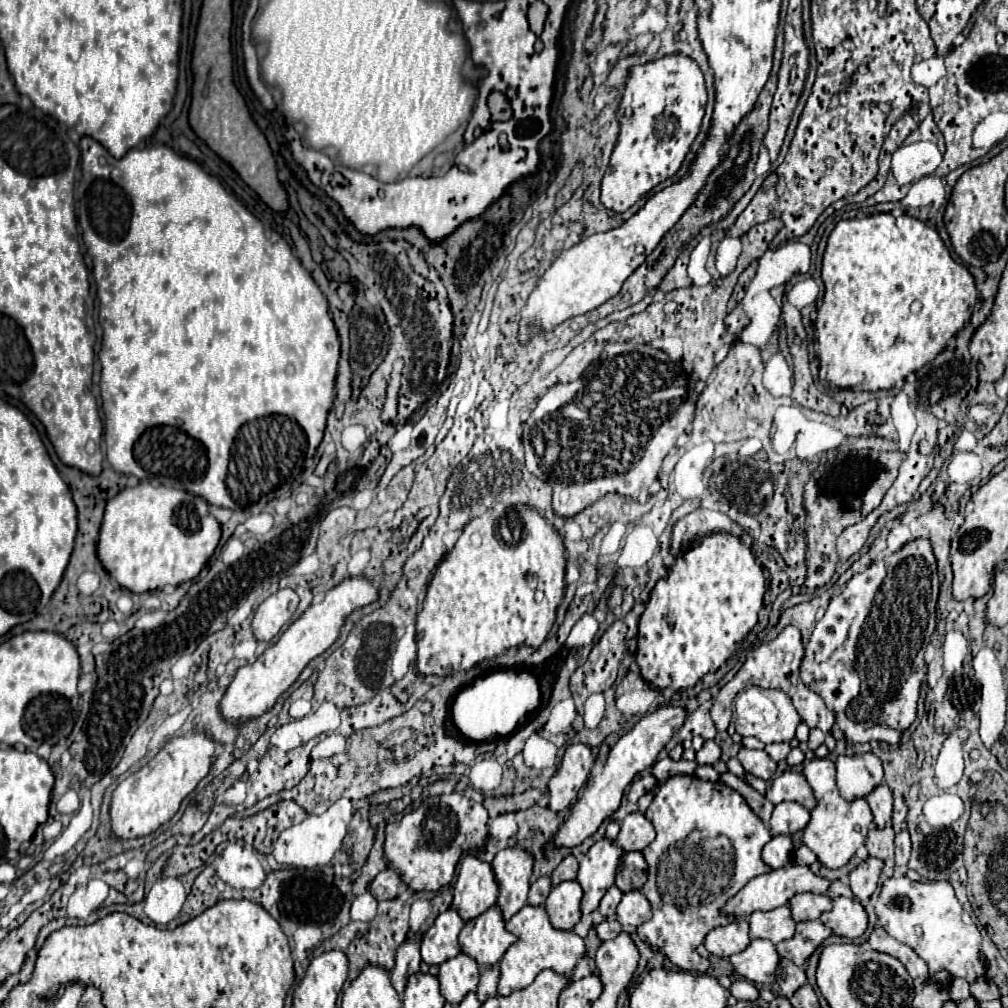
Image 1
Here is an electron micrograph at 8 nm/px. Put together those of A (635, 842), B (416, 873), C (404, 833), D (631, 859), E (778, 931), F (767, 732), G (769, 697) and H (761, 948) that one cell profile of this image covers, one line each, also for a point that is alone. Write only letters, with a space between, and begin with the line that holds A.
A
B C
D
E
F G
H

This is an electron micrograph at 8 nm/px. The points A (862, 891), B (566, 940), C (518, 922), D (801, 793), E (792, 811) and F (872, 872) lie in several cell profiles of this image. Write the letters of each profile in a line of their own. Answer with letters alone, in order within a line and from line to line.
A F
B C
D
E

